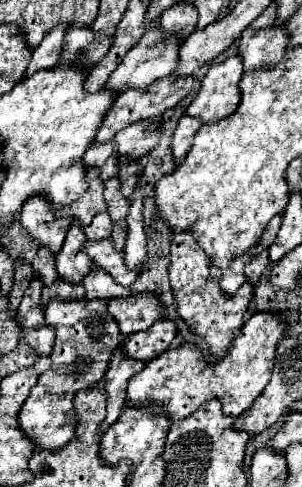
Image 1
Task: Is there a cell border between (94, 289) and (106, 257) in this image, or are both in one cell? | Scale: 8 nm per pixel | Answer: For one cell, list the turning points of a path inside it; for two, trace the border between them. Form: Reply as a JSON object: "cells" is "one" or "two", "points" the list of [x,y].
{"cells":"two","points":[[94,266],[101,266],[101,269],[109,273],[119,285],[131,286]]}

